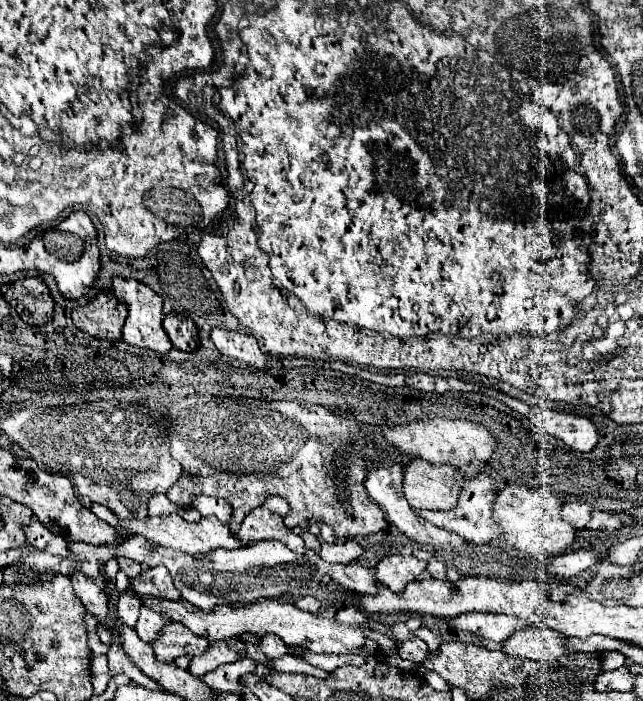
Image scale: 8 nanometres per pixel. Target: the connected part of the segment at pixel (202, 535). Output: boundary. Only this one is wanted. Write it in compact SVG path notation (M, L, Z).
M164 514L164 516L154 516L154 518L142 518L142 520L120 520L120 526L134 532L134 534L142 534L146 536L150 542L158 544L158 546L168 546L174 548L178 552L190 554L190 556L206 556L210 552L214 552L216 548L240 548L240 546L248 546L248 542L240 542L232 536L232 532L228 530L226 524L222 524L216 516L204 516L200 522L190 524L184 518L180 518L178 514Z

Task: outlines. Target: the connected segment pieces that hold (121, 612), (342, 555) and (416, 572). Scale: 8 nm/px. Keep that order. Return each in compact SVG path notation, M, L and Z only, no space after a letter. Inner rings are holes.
M127 591L122 592L118 599L118 616L126 626L134 628L138 614L140 614L140 608L142 608L142 600L138 596Z
M322 542L320 556L328 563L349 564L354 562L358 556L361 556L364 549L356 542L344 542L344 544L329 544Z
M392 554L380 560L380 564L376 566L376 578L392 592L402 592L408 582L414 582L424 572L424 568L424 560L418 560L414 556Z

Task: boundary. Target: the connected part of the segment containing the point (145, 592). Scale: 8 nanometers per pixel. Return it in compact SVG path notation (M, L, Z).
M162 566L148 568L146 572L130 578L130 584L132 584L134 592L138 592L142 596L156 596L156 598L166 598L166 600L180 598L174 588L170 572L166 572L166 568L162 568Z

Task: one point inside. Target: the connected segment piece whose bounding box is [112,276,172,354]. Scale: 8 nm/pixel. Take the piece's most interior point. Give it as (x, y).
(143, 327)

